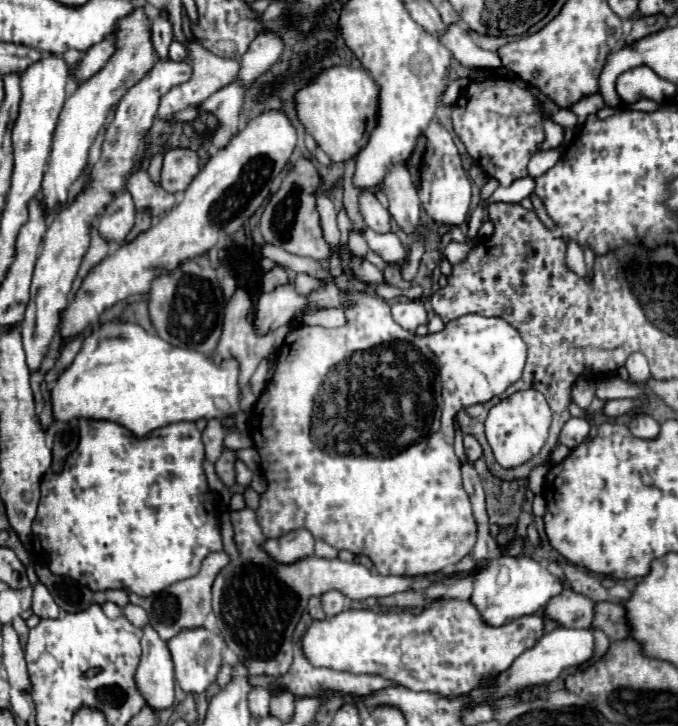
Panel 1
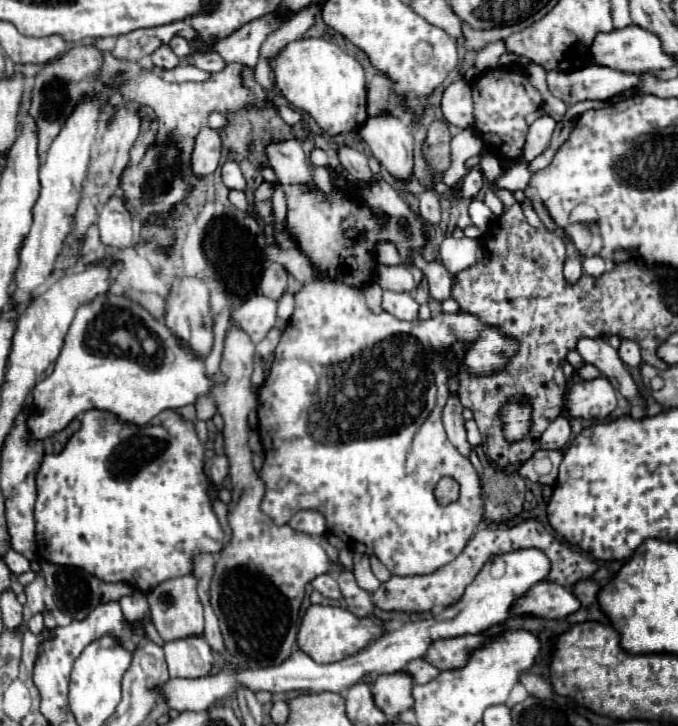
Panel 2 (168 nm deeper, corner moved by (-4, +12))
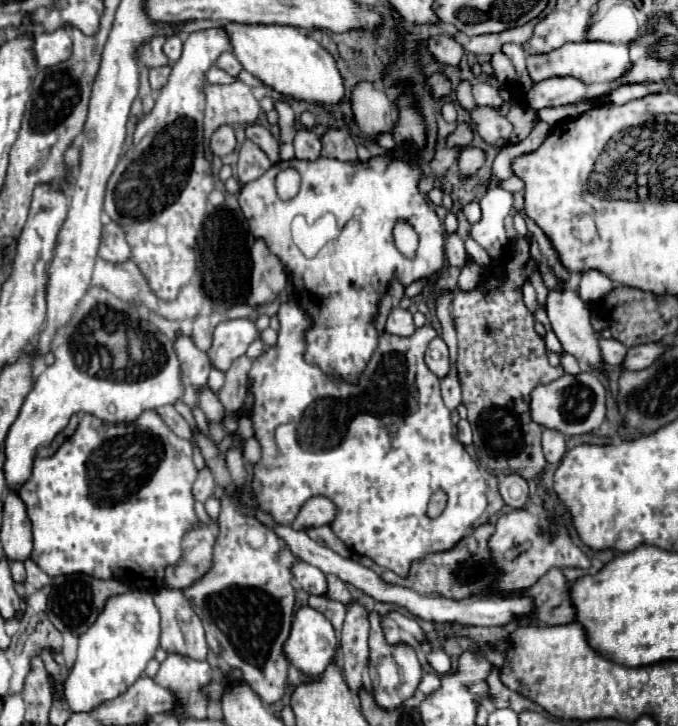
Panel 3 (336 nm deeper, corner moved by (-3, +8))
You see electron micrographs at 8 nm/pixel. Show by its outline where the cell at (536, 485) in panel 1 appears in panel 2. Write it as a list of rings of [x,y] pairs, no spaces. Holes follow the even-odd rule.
[[[560,416],[556,418],[544,432],[544,436],[540,438],[542,442],[542,448],[544,450],[556,450],[556,448],[564,448],[570,440],[570,420],[566,416]]]

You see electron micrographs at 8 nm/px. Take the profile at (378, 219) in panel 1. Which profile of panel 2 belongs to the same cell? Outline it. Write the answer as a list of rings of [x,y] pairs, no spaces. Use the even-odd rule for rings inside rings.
[[[342,148],[342,150],[338,150],[338,158],[340,158],[342,166],[352,176],[354,182],[358,182],[358,184],[372,182],[372,172],[370,172],[370,166],[368,166],[368,158],[360,150]]]

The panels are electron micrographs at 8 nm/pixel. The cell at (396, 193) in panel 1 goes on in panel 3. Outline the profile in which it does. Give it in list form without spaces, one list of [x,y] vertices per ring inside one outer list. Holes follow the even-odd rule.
[[[357,82],[353,86],[351,108],[359,130],[369,138],[375,138],[381,132],[391,132],[395,124],[391,100],[383,88],[377,88],[371,82]]]

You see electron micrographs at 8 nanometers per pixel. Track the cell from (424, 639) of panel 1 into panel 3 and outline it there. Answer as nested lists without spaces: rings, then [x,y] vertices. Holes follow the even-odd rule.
[[[311,606],[299,608],[293,616],[291,634],[283,644],[283,654],[287,656],[291,666],[295,666],[305,676],[319,676],[327,668],[329,660],[335,656],[335,648],[337,648],[337,634],[333,632],[331,622]]]

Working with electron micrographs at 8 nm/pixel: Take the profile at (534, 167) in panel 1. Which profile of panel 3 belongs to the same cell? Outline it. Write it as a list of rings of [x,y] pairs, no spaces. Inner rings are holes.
[[[493,184],[493,188],[481,198],[481,220],[471,226],[471,238],[483,246],[491,258],[503,256],[509,246],[503,220],[513,210],[513,192],[507,192]]]

